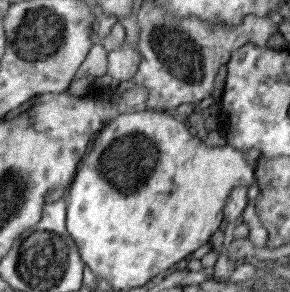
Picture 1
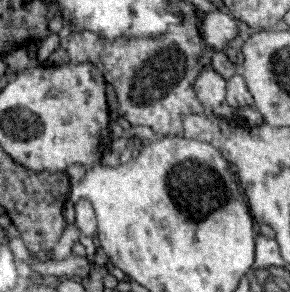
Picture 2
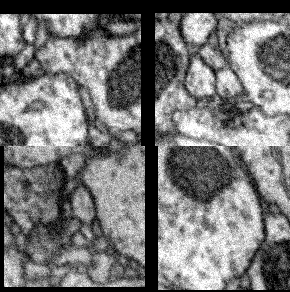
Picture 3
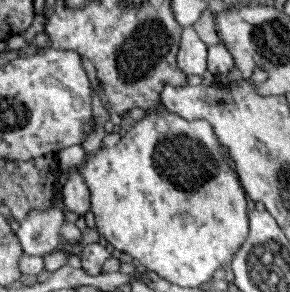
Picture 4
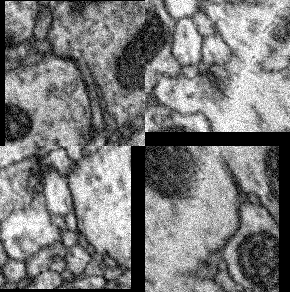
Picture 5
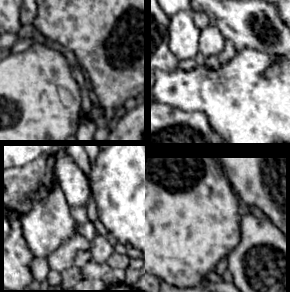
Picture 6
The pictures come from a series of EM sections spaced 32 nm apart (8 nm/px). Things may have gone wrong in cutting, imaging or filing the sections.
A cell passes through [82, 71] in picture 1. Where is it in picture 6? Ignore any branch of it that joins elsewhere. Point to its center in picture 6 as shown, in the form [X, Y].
[211, 43]

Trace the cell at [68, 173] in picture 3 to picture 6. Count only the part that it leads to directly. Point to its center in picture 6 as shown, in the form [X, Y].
[76, 150]

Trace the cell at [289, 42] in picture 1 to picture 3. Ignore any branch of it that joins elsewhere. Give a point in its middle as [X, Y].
[22, 60]

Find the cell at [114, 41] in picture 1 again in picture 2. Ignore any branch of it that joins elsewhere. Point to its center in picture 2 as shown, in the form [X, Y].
[221, 62]

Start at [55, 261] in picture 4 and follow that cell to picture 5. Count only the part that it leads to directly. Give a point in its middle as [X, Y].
[38, 264]

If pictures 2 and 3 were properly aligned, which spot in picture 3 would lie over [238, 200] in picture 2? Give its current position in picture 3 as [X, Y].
[243, 179]

